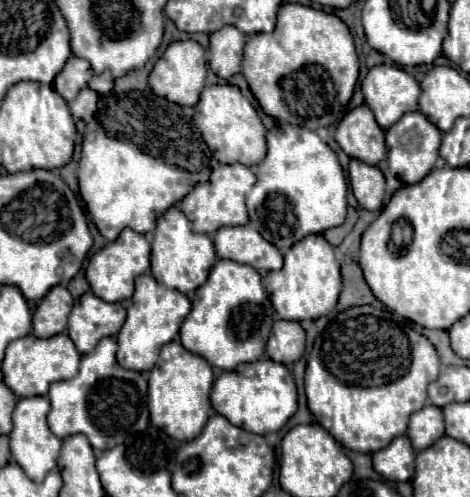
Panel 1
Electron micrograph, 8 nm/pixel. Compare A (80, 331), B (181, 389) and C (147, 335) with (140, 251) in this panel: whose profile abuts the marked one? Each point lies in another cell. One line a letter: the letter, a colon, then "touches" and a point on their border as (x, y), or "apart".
A: touches (104, 299)
B: apart
C: touches (134, 286)

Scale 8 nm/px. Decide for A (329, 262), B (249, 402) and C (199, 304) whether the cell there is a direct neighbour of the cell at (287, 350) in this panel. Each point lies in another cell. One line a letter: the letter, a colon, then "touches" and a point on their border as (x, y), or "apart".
A: touches (289, 319)
B: touches (276, 362)
C: touches (268, 336)

